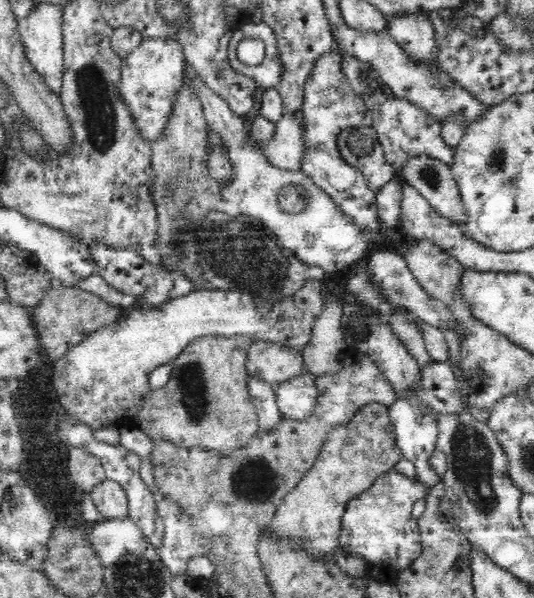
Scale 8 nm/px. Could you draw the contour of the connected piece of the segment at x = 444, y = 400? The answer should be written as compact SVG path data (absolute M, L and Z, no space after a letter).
M428 362L421 366L419 386L415 394L398 397L389 407L389 417L396 436L396 447L400 448L402 457L415 465L417 479L427 489L443 481L430 465L430 457L437 447L438 424L440 413L460 414L466 411L465 401L462 400L459 381L454 378L449 362Z

